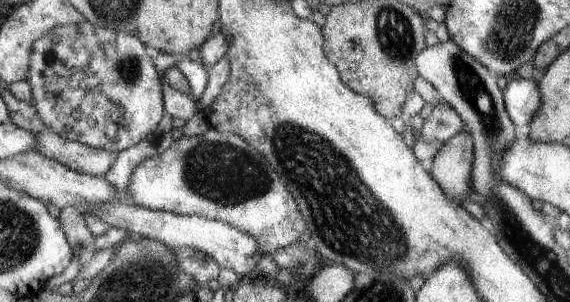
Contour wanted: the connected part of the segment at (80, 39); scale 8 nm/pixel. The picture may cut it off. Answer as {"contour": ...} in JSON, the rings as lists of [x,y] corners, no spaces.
{"contour":[[[83,20],[81,23],[66,23],[65,25],[59,25],[59,27],[53,27],[51,31],[47,31],[43,37],[35,39],[35,43],[31,43],[31,51],[29,51],[29,69],[27,69],[27,79],[31,89],[31,104],[35,107],[41,123],[47,127],[46,131],[53,132],[63,139],[69,139],[69,141],[75,141],[92,147],[93,149],[102,149],[103,151],[109,151],[109,153],[118,154],[123,149],[139,143],[141,139],[145,139],[148,135],[151,135],[157,125],[163,111],[163,100],[161,97],[161,81],[159,81],[159,74],[155,70],[154,64],[151,59],[145,53],[145,46],[139,39],[135,39],[134,35],[129,33],[121,33],[120,31],[111,31],[111,29],[103,29],[103,27],[97,27],[91,25],[89,21]]]}

